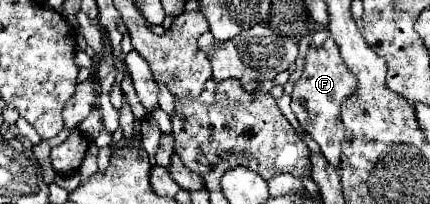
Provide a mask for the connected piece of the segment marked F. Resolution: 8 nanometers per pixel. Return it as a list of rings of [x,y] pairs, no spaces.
[[[326,39],[320,47],[310,47],[302,77],[292,91],[292,111],[296,113],[302,129],[320,145],[322,155],[332,167],[340,165],[340,141],[344,137],[344,123],[340,119],[340,105],[356,89],[356,77],[346,69],[334,39]]]

